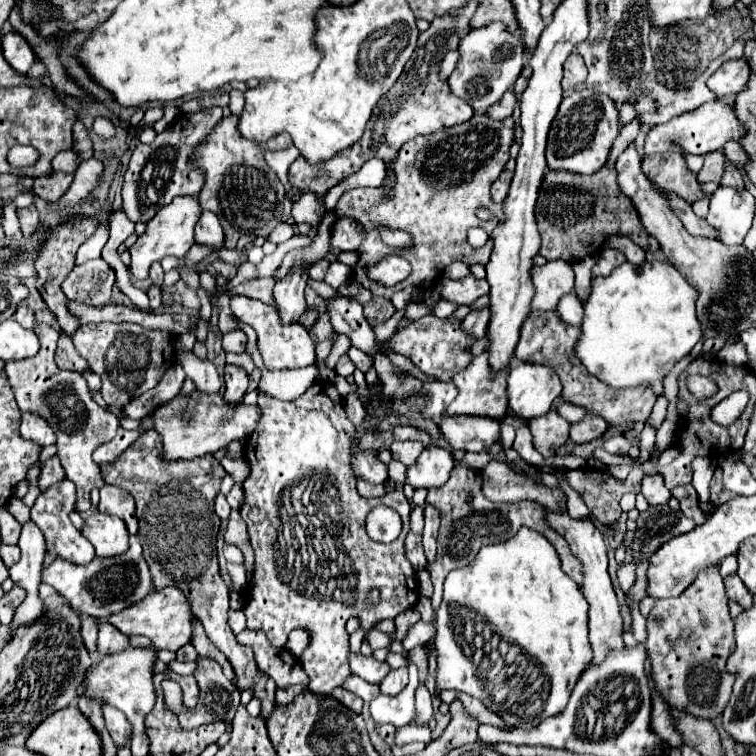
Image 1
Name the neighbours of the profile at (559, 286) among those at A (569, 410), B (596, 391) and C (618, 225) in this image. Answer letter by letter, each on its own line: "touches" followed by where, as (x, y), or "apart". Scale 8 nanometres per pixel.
A: apart
B: touches (543, 310)
C: touches (560, 259)

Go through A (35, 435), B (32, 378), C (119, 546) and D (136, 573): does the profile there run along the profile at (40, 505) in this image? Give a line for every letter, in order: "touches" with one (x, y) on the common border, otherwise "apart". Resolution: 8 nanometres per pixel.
A: apart
B: touches (75, 490)
C: touches (89, 541)
D: touches (76, 562)

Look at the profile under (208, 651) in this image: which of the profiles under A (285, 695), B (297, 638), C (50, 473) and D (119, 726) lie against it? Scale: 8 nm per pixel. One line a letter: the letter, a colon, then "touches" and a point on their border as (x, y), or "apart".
A: apart
B: apart
C: apart
D: apart

